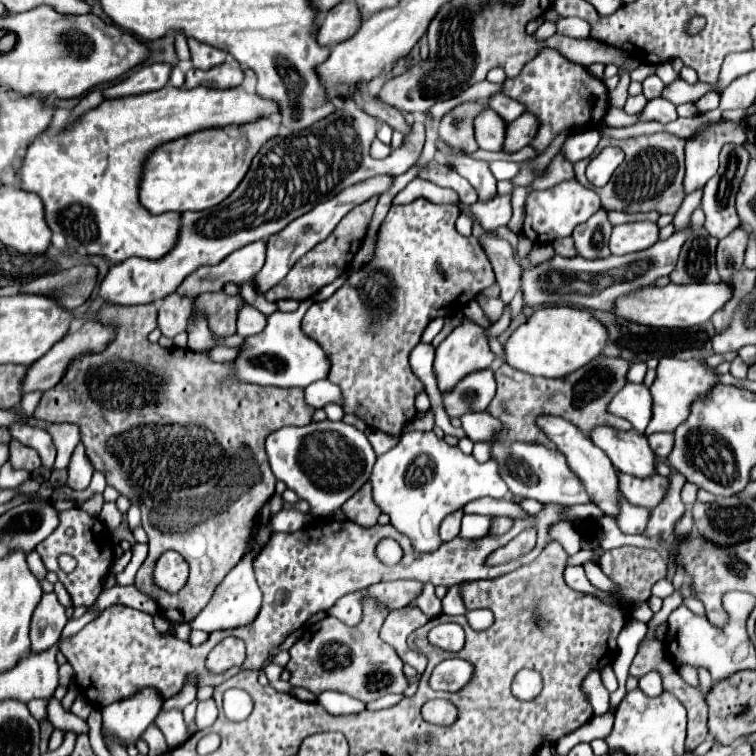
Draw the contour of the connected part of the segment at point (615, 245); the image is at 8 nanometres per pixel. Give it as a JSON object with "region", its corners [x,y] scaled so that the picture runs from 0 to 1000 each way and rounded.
{"region":[[[864,294],[819,296],[819,299],[811,299],[806,328],[813,339],[845,333],[869,320],[869,307],[872,307],[872,302]]]}

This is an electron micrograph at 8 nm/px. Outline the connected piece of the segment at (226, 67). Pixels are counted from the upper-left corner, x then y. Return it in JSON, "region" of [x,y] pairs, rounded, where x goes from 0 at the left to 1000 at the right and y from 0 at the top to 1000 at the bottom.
{"region":[[[316,82],[292,85],[279,93],[250,93],[245,98],[242,116],[261,116],[261,114],[279,114],[279,116],[313,116],[321,106],[321,95]]]}

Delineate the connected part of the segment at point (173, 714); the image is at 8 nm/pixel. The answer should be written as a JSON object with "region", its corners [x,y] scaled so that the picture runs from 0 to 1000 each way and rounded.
{"region":[[[226,939],[226,942],[213,942],[208,950],[205,950],[205,958],[208,963],[216,968],[218,979],[221,979],[221,987],[229,992],[229,989],[237,989],[239,984],[247,981],[250,971],[247,971],[247,963],[245,963],[245,955],[242,955],[242,944],[237,939]]]}

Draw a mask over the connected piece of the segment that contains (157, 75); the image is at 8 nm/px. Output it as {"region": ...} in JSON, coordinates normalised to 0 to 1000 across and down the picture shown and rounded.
{"region":[[[224,85],[189,87],[187,93],[176,95],[157,111],[139,116],[136,127],[139,127],[139,132],[149,132],[149,130],[163,130],[163,127],[192,124],[197,119],[213,119],[224,106],[224,95],[226,95]]]}

